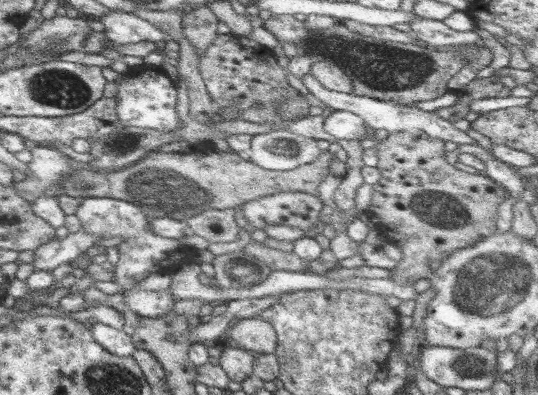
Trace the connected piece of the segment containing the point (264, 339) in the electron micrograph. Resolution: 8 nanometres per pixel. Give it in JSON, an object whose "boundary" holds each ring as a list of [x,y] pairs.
{"boundary":[[[247,318],[237,321],[229,329],[231,340],[241,349],[256,354],[273,353],[276,346],[274,329],[261,318]]]}

